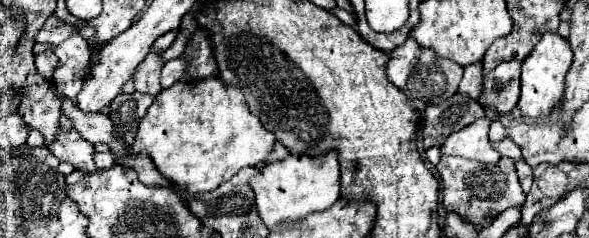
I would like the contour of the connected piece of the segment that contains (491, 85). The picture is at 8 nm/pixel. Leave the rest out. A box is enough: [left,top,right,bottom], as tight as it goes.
[479,61,521,115]

